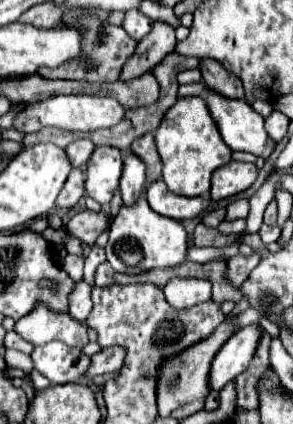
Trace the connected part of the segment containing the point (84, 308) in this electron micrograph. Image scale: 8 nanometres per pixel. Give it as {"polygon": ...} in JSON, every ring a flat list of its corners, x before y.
{"polygon":[[78,281,76,287,72,289,70,295,70,305,68,305,68,313,78,319,78,321,86,321,86,317,90,315,92,309,92,301,90,301,90,285,86,281]]}

